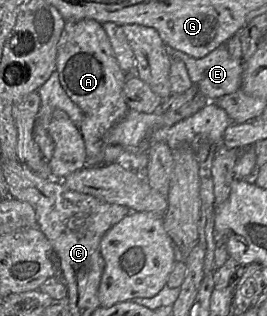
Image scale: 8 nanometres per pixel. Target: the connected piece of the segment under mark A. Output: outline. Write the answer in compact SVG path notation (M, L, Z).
M94 20L66 21L57 45L56 69L53 74L57 76L67 96L83 113L83 119L78 125L78 129L85 145L86 166L104 164L104 150L106 146L112 146L105 144L104 137L115 124L125 117L128 111L122 93L125 80L128 76L120 68L103 26Z

